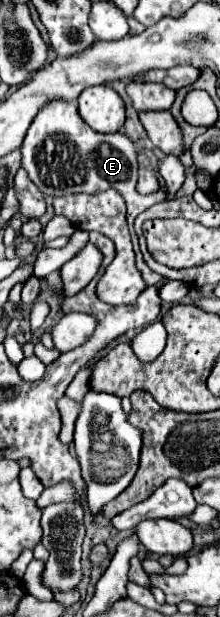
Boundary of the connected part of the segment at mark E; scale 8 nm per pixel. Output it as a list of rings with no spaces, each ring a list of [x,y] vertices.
[[[52,101],[48,103],[32,121],[28,135],[24,139],[22,145],[22,167],[26,169],[30,181],[34,181],[34,185],[38,185],[38,189],[42,191],[42,195],[70,195],[70,193],[92,193],[92,187],[96,185],[98,191],[104,191],[108,187],[114,187],[122,193],[122,197],[126,199],[128,205],[128,227],[132,237],[136,239],[134,231],[132,231],[132,223],[136,219],[138,213],[146,211],[148,207],[152,207],[154,203],[160,203],[166,199],[164,191],[156,191],[154,195],[138,195],[136,193],[136,181],[138,181],[138,165],[136,165],[136,149],[134,143],[124,135],[124,133],[98,133],[94,129],[90,129],[78,115],[78,103],[76,101]]]

